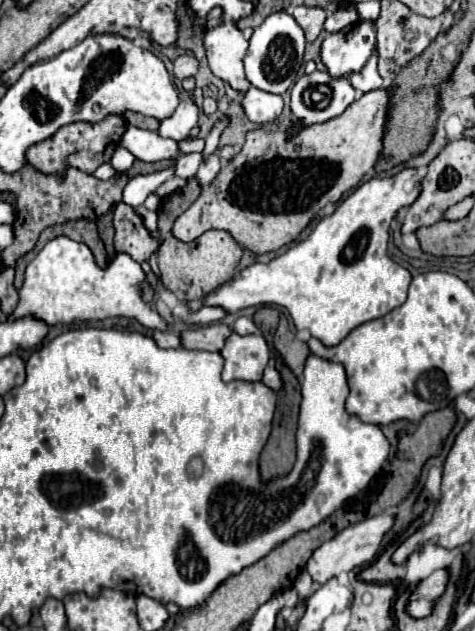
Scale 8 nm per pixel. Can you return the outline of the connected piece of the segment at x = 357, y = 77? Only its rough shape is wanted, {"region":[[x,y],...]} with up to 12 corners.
{"region":[[372,52],[360,72],[352,72],[350,82],[356,90],[384,86],[376,70],[378,52]]}

